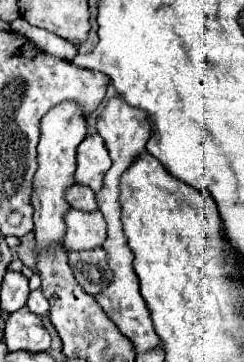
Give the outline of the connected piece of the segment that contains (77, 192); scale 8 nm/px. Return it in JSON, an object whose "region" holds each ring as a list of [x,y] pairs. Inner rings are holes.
{"region":[[[76,183],[76,187],[72,187],[72,191],[68,191],[68,203],[74,209],[80,209],[80,211],[86,211],[86,213],[98,211],[96,193],[90,187],[84,187],[84,185],[78,185],[78,183]]]}

